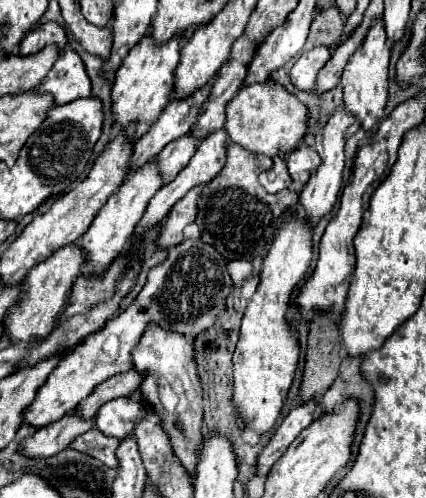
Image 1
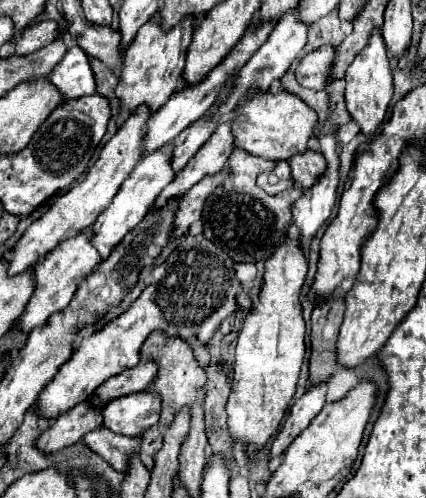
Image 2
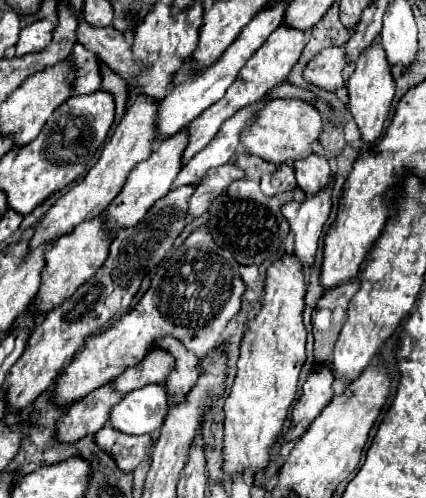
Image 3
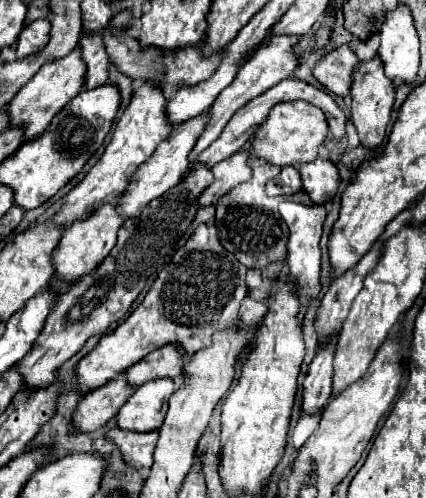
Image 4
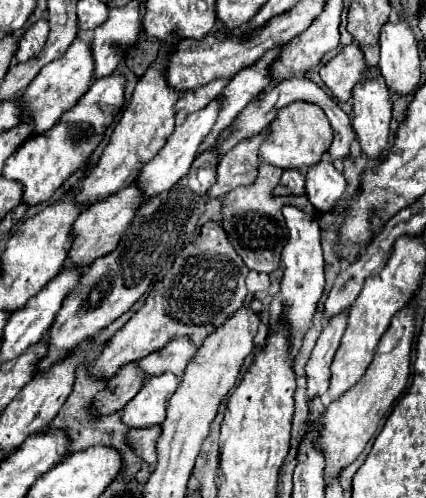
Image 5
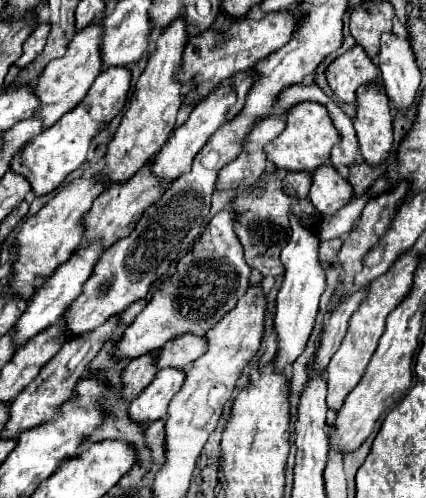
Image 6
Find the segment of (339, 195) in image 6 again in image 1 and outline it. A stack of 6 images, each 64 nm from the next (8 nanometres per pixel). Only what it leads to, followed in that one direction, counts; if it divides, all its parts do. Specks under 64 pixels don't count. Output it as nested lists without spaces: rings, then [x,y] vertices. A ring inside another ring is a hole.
[[[302,144],[302,148],[296,148],[288,154],[286,164],[292,180],[306,184],[310,180],[310,174],[320,166],[320,156],[314,148]]]

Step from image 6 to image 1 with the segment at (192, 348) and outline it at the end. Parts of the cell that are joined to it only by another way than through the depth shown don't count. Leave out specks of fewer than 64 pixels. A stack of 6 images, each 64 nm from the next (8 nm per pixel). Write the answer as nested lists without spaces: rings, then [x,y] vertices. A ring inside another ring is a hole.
[[[136,368],[124,372],[124,374],[116,374],[108,380],[104,380],[102,384],[96,386],[96,390],[78,404],[76,410],[80,410],[78,414],[82,418],[94,418],[98,408],[114,398],[120,398],[120,396],[132,396],[134,392],[138,392],[138,386],[140,386],[140,380],[144,376],[140,376],[140,372],[136,372]]]

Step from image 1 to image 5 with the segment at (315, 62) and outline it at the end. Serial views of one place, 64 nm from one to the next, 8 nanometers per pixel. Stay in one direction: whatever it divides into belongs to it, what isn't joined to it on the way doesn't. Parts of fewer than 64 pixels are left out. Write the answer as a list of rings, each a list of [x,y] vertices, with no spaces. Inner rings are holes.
[[[350,44],[338,56],[334,56],[330,62],[322,66],[320,76],[340,102],[348,102],[352,98],[352,88],[360,80],[364,80],[364,76],[368,74],[368,68],[370,66],[364,58],[362,48],[356,44]]]

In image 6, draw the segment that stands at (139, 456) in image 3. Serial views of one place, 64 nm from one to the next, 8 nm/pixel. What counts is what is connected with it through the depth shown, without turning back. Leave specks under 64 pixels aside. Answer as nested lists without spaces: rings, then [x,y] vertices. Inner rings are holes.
[[[164,418],[146,426],[148,446],[154,456],[154,464],[164,464]]]

